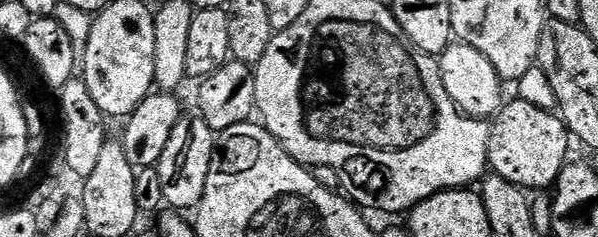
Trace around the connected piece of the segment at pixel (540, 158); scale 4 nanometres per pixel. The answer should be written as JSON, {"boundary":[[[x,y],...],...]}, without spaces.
{"boundary":[[[520,100],[506,101],[497,111],[489,128],[489,170],[526,192],[548,191],[556,183],[566,162],[570,161],[569,142],[571,143],[569,129],[554,111],[535,108],[535,104]]]}

